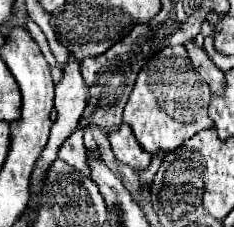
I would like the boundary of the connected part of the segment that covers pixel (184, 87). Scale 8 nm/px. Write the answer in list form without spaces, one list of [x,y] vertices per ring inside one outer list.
[[[183,45],[165,47],[139,71],[123,111],[123,121],[131,125],[133,135],[147,153],[153,155],[159,149],[173,151],[201,129],[213,127],[207,115],[209,97],[211,89],[199,73],[195,73],[191,61],[187,61],[187,49]]]

